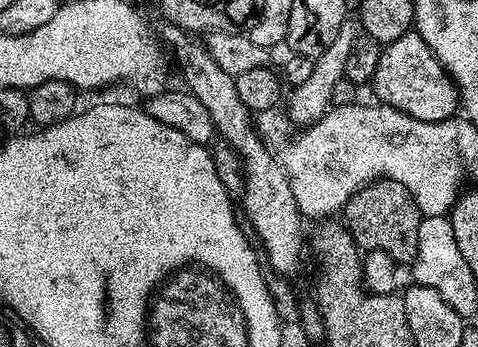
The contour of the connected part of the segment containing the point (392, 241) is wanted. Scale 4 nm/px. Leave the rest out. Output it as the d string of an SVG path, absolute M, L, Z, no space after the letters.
M374 179L366 187L361 187L345 202L343 208L343 222L358 248L365 251L383 249L383 253L390 255L399 265L414 262L422 218L421 210L415 205L411 193L407 193L399 181L390 179Z

